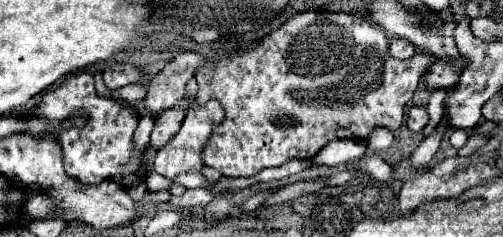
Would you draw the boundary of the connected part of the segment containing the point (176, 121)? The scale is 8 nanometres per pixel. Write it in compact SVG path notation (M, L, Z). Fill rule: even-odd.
M172 107L164 113L160 113L156 117L156 125L152 129L152 149L158 151L164 145L168 145L174 139L174 135L178 133L182 119L184 119L184 111L178 107Z

